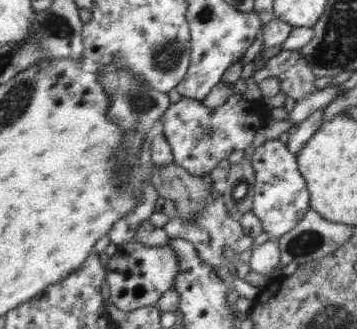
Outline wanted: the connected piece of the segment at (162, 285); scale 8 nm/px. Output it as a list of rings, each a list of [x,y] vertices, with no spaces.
[[[125,241],[125,245],[117,245],[116,253],[110,257],[105,267],[105,279],[110,287],[110,303],[124,312],[149,305],[156,306],[159,297],[173,289],[177,273],[177,252],[173,251],[171,244],[151,247],[139,241]]]

